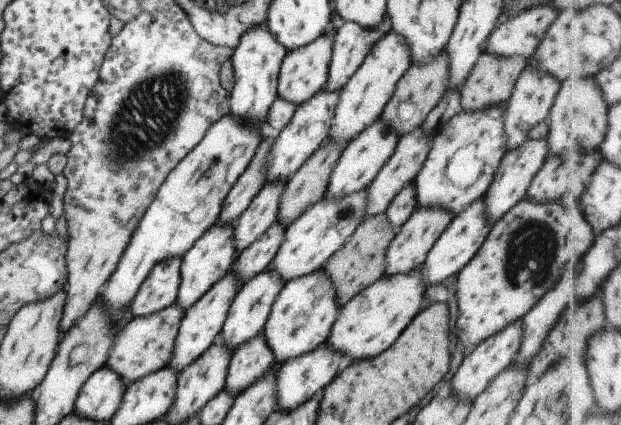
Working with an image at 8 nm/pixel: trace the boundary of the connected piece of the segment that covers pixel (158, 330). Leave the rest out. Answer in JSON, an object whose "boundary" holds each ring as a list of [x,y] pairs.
{"boundary":[[[175,303],[150,313],[146,316],[135,316],[121,327],[114,337],[104,367],[120,375],[126,385],[141,379],[149,372],[161,369],[170,362],[174,341],[184,311]]]}

